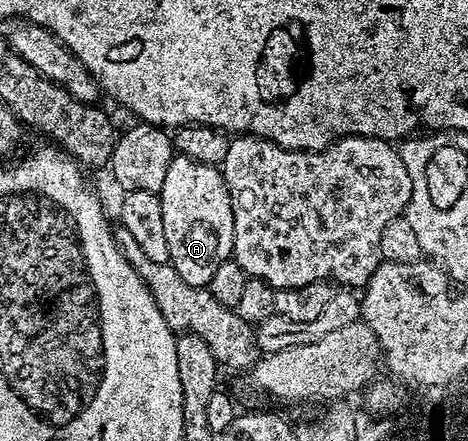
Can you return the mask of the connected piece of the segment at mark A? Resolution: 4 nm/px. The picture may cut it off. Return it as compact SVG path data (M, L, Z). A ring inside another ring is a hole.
M176 156L166 168L160 192L170 263L186 284L207 287L214 268L232 258L232 201L223 173L215 166Z

